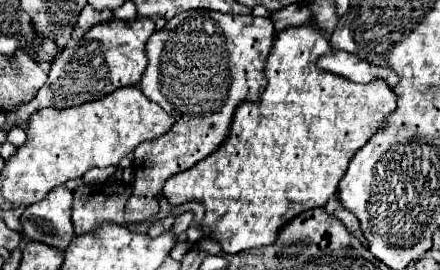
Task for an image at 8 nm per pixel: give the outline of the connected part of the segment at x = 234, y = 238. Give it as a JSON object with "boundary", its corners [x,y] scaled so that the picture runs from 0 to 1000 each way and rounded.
{"boundary":[[[716,74],[684,96],[657,96],[630,119],[620,178],[602,237],[607,319],[584,378],[557,370],[534,407],[516,519],[475,585],[448,600],[430,630],[398,644],[370,689],[370,726],[389,763],[425,741],[452,741],[466,763],[466,807],[457,822],[466,874],[502,896],[502,919],[520,941],[602,911],[625,896],[630,852],[666,800],[739,763],[766,711],[766,681],[780,659],[802,570],[839,519],[866,467],[875,430],[893,415],[902,356],[893,333],[852,289],[839,311],[807,311],[770,274],[730,259],[720,222],[757,193],[757,170],[739,119],[720,104]]]}

